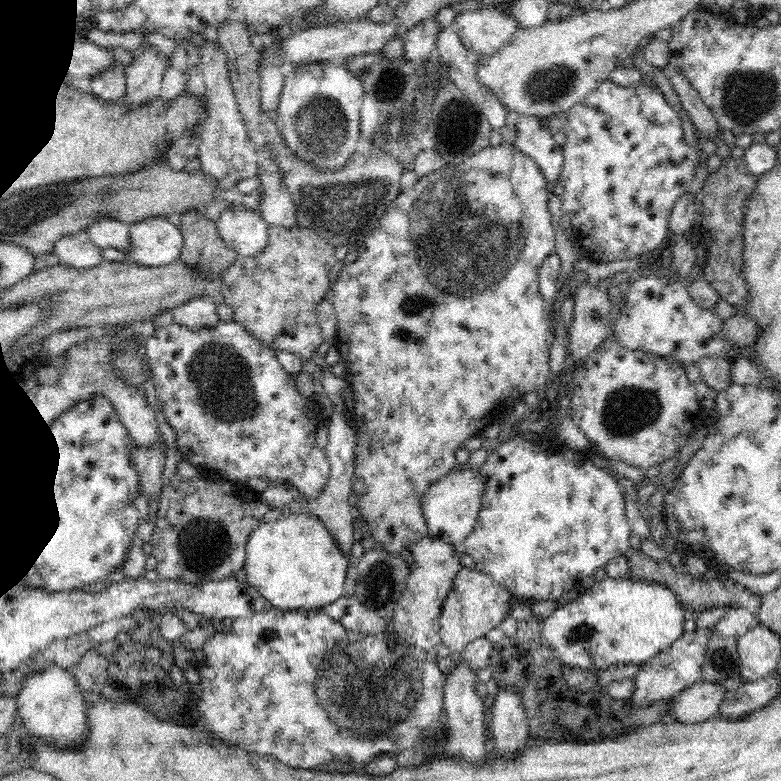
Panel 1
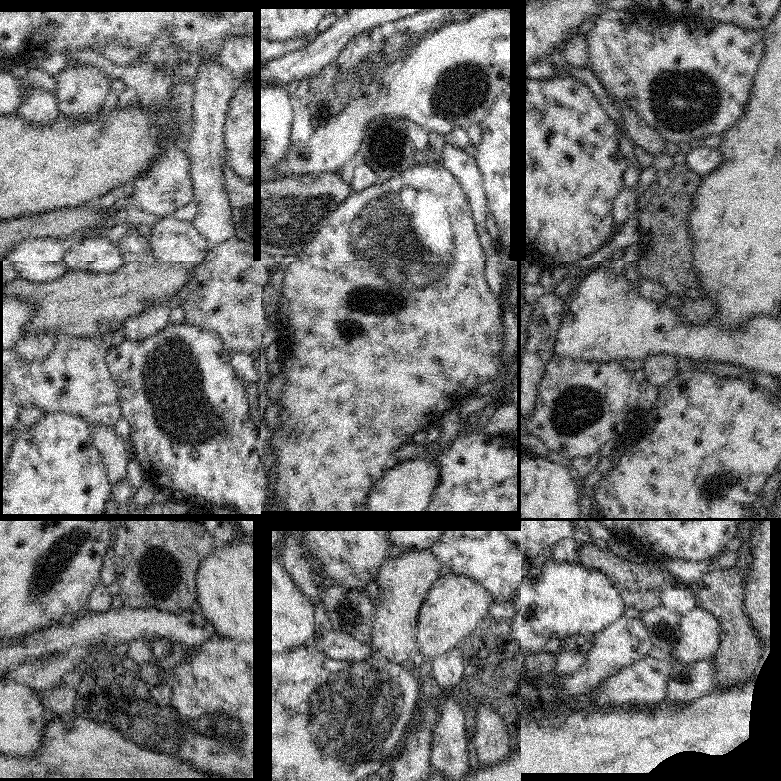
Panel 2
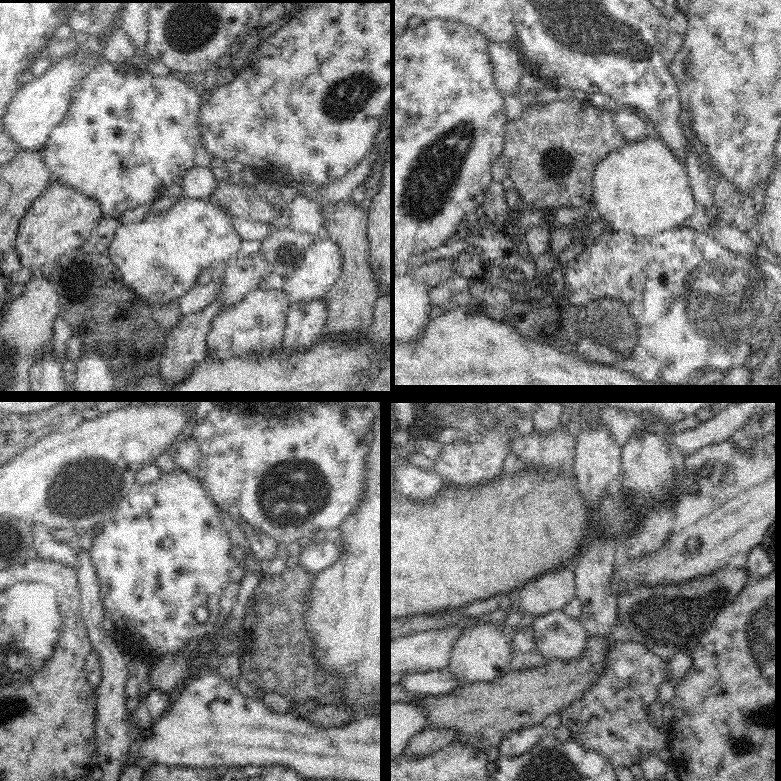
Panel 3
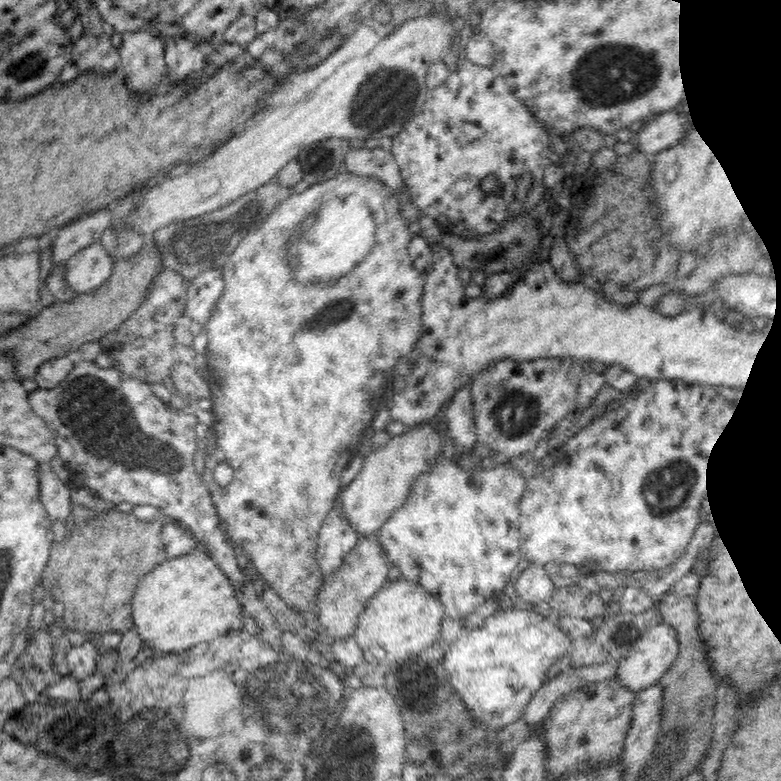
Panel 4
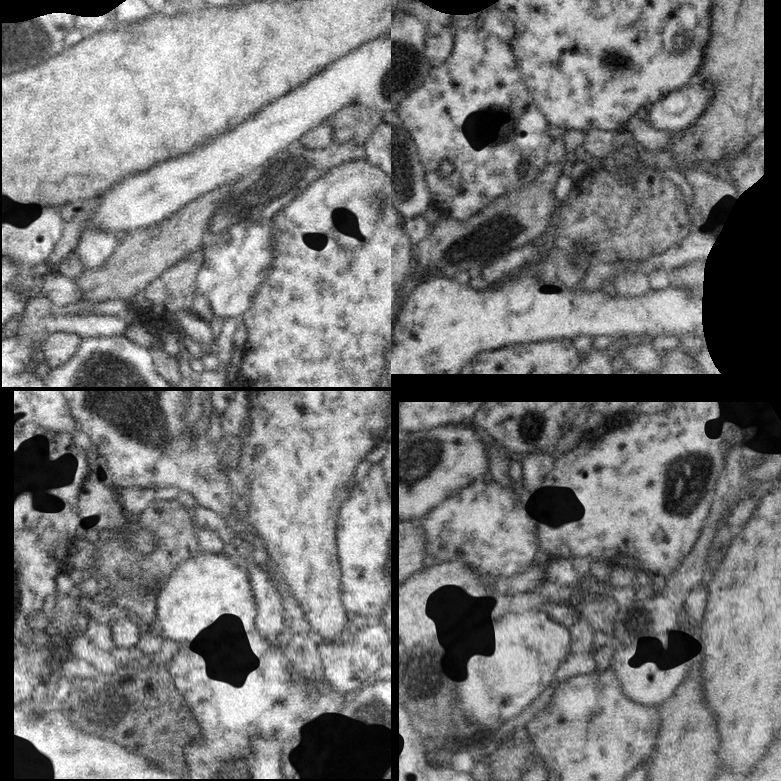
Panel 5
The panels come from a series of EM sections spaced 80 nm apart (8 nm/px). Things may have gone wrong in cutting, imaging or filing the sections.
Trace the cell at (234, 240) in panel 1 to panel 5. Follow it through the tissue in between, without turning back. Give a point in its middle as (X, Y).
(96, 245)

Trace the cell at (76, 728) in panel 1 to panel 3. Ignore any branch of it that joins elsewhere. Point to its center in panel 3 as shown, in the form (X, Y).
(400, 305)

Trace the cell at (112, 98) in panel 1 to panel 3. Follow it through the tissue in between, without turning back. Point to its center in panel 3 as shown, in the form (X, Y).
(413, 483)

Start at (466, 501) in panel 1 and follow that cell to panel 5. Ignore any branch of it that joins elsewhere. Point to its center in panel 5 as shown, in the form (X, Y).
(423, 471)

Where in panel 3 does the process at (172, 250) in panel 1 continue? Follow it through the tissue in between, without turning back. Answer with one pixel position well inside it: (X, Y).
(481, 653)

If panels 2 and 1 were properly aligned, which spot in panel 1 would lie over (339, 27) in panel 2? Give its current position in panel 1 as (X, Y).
(417, 0)

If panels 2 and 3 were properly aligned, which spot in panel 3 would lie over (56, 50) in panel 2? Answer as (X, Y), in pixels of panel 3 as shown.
(442, 440)

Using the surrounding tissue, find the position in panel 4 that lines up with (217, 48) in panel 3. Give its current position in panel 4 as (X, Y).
(539, 434)

